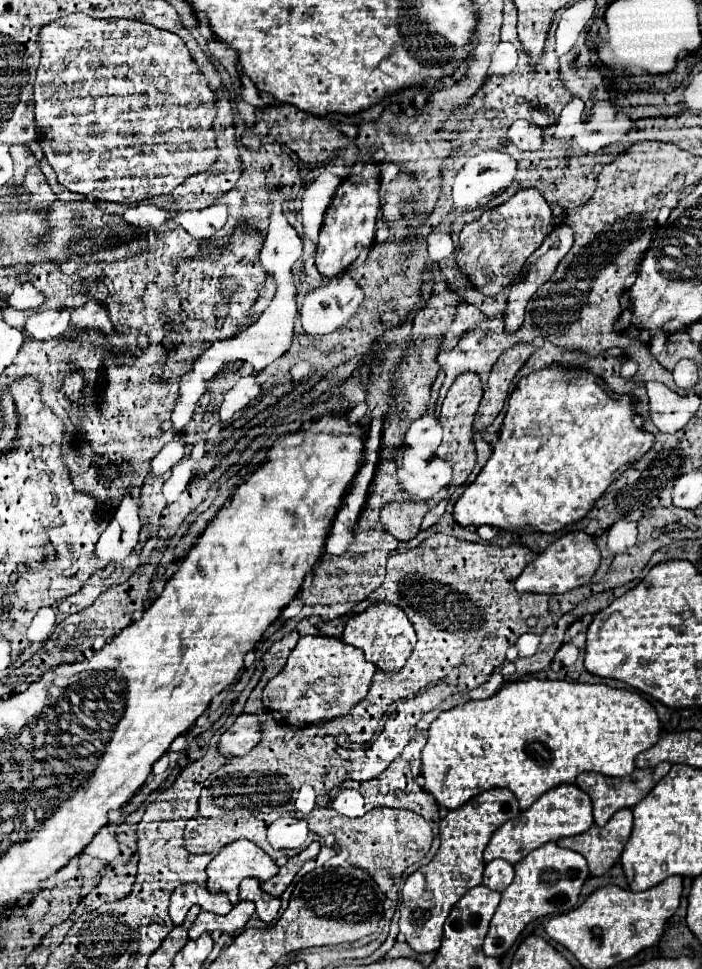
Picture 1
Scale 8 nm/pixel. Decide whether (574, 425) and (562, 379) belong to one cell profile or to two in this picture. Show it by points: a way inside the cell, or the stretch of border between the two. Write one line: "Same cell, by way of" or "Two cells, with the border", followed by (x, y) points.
Same cell, by way of (555, 424)

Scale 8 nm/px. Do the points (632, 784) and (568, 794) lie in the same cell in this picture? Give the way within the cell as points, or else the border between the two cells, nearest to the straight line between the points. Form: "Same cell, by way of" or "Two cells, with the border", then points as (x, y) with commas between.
Two cells, with the border (575, 784), (577, 785), (577, 787), (579, 787), (579, 789), (582, 789), (591, 798), (594, 824)

